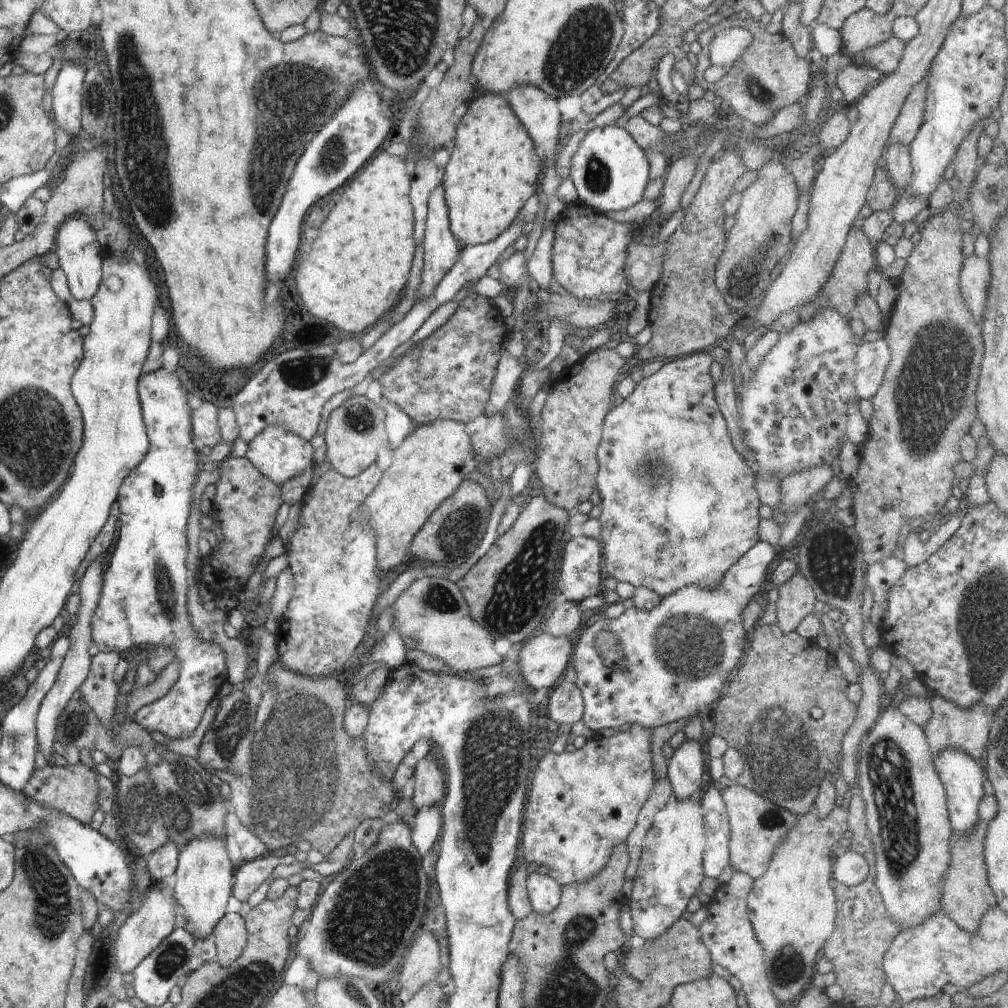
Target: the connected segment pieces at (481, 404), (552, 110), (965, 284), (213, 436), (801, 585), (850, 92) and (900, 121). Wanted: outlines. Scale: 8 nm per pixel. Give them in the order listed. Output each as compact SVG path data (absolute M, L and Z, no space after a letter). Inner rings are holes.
M472 294L471 296L468 296L465 299L461 300L459 302L457 311L446 323L435 330L429 337L425 338L421 342L418 349L414 350L414 352L412 352L411 354L400 358L396 362L396 364L394 364L394 366L390 368L390 370L385 372L380 377L379 383L381 384L382 388L380 390L381 394L384 397L388 398L388 400L394 402L394 404L397 404L400 408L402 408L402 410L404 410L404 412L408 414L412 422L416 425L428 424L434 419L448 419L466 424L467 422L474 420L474 418L476 418L477 416L485 414L486 409L488 408L487 406L489 403L490 391L496 374L496 369L498 363L500 362L501 354L503 353L502 344L506 338L506 334L508 333L502 321L503 318L504 317L500 314L500 312L495 310L495 308L488 303L488 298L486 297Z
M516 85L502 96L535 146L542 145L548 166L554 166L555 155L561 147L558 130L563 122L557 100L532 85Z
M974 253L971 254L962 261L959 279L964 300L981 326L991 279L988 261Z
M206 400L197 410L191 412L191 425L194 440L199 446L212 448L221 442L221 434L218 426L218 408L214 404L208 404Z
M800 572L778 590L776 623L783 633L789 633L795 631L808 615L815 614L817 598L810 583Z
M850 64L838 71L836 86L844 96L844 104L851 106L855 105L861 95L882 78L884 74L876 69Z
M927 74L906 97L900 114L897 116L894 126L890 129L885 146L886 149L888 148L888 144L892 143L900 143L908 147L912 140L914 140L923 121L926 87Z

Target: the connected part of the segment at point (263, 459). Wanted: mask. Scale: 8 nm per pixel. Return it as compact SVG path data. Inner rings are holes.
M284 423L264 427L247 445L245 457L262 476L280 486L306 471L308 467L314 467L310 441L304 440L300 435L292 432L287 426L284 426Z

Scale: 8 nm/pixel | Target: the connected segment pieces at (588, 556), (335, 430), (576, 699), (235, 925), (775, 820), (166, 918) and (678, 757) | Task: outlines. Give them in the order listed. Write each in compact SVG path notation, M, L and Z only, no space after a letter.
M584 535L571 536L565 543L557 588L567 601L580 603L588 596L601 594L602 550L598 543Z
M352 395L334 409L323 434L327 444L326 460L332 469L345 477L355 477L375 462L378 449L388 445L384 420L386 413L364 395Z
M567 681L558 682L550 691L548 699L548 716L559 724L574 724L582 718L584 701L580 689Z
M226 913L213 930L217 948L217 963L222 968L232 966L248 942L245 918L239 913Z
M732 782L720 788L721 795L729 814L729 864L733 870L759 879L769 867L770 859L777 844L791 830L798 816L789 810L771 803L753 790L740 783Z
M156 888L148 891L143 898L140 908L131 914L120 927L119 935L116 941L116 966L122 974L132 972L140 961L148 956L162 941L172 934L175 923L175 916L178 907L174 897L168 897L162 892L162 889Z
M686 739L667 761L667 779L671 782L673 794L681 799L692 796L705 782L701 745L694 739Z

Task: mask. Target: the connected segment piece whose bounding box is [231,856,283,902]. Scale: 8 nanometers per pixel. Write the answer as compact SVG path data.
M260 856L246 861L235 873L231 895L244 902L264 881L272 879L274 868L280 864L283 859L278 856Z

